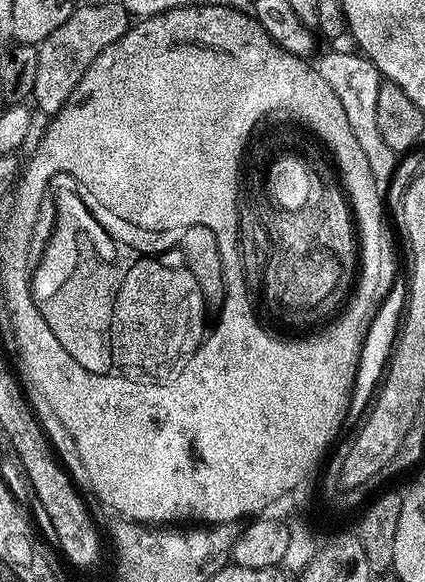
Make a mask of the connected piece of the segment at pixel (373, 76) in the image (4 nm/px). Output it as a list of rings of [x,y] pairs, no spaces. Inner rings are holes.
[[[332,50],[321,56],[318,69],[322,80],[326,80],[330,88],[334,88],[334,96],[338,96],[346,117],[350,119],[354,137],[358,139],[366,161],[370,164],[370,172],[374,172],[374,184],[378,192],[382,196],[387,195],[388,181],[396,170],[398,155],[382,141],[382,132],[378,129],[378,92],[382,81],[379,68],[359,52],[351,54],[348,50]]]

